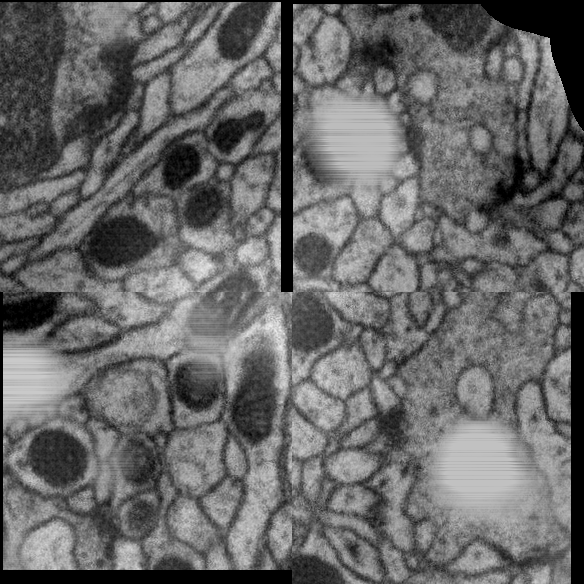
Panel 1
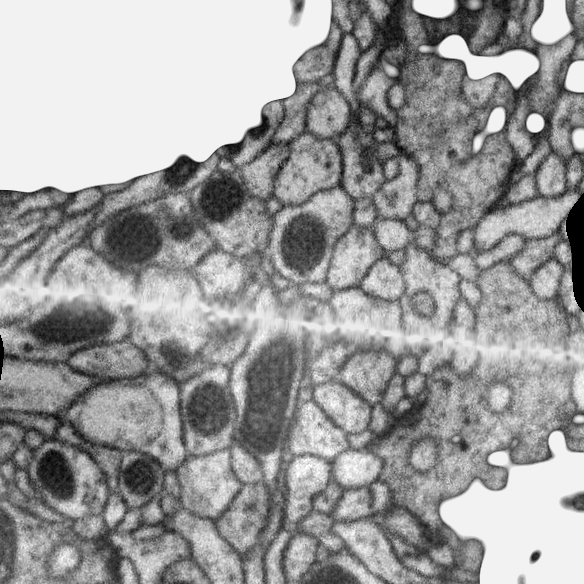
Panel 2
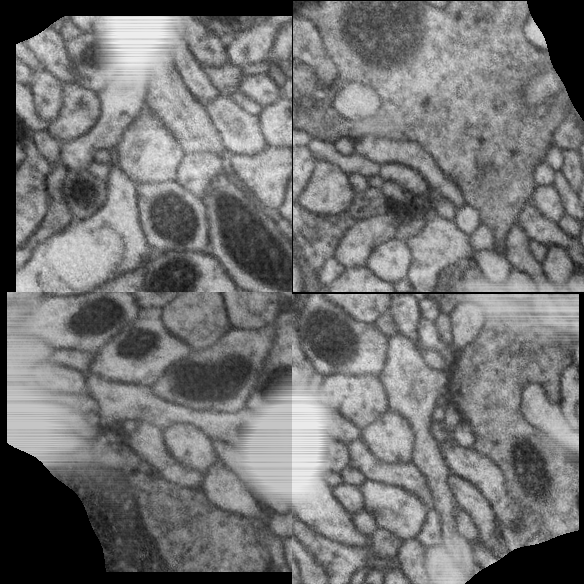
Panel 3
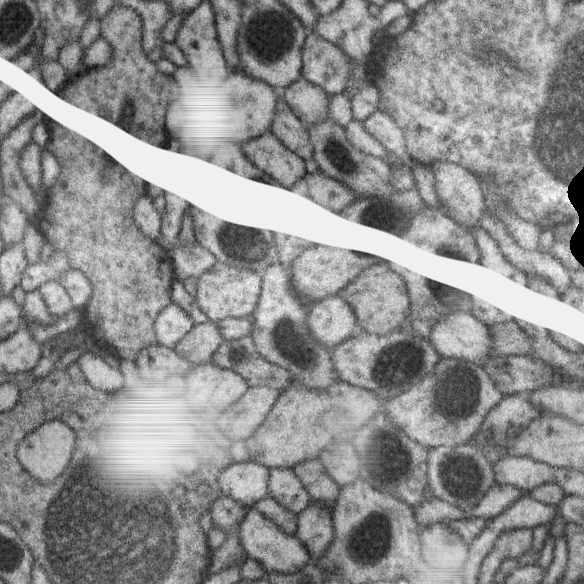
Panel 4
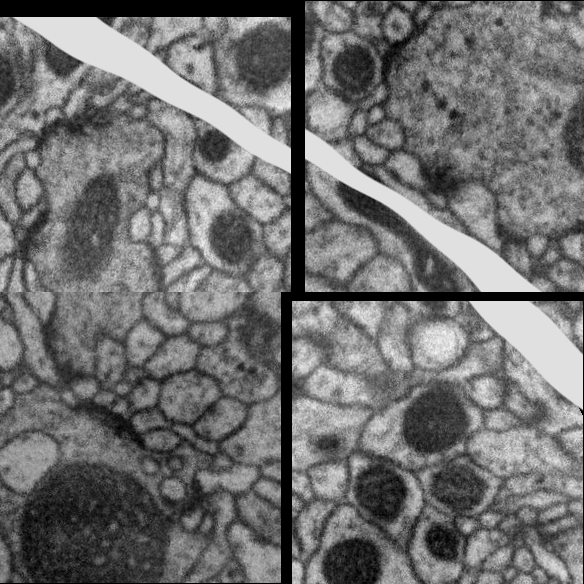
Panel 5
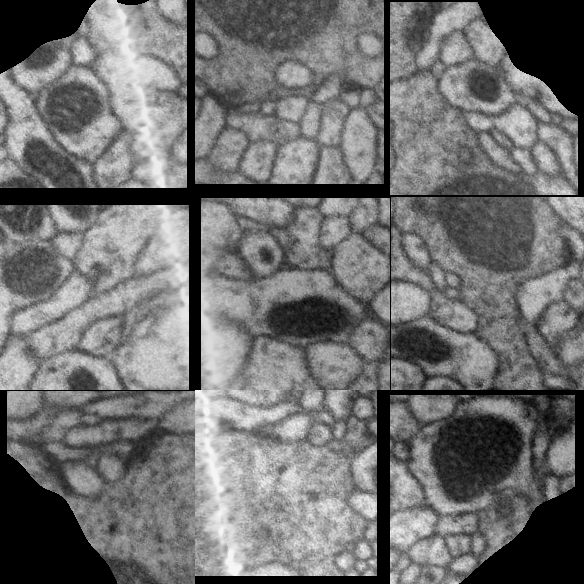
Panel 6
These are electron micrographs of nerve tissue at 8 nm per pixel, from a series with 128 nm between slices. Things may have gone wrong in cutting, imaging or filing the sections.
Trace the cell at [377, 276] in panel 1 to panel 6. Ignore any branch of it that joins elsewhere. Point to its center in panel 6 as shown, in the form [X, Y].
[359, 142]

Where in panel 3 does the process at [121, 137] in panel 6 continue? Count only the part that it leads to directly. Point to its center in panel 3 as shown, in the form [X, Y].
[197, 77]

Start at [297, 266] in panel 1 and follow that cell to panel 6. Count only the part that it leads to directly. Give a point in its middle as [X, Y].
[465, 355]

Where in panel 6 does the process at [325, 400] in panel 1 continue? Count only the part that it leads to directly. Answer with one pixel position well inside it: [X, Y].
[257, 161]

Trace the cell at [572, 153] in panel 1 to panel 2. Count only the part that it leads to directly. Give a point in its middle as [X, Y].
[553, 177]

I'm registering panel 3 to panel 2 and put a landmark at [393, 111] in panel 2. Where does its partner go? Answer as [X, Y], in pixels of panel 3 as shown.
[452, 423]

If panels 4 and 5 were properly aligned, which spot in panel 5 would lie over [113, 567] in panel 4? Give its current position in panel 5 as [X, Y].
[98, 567]

